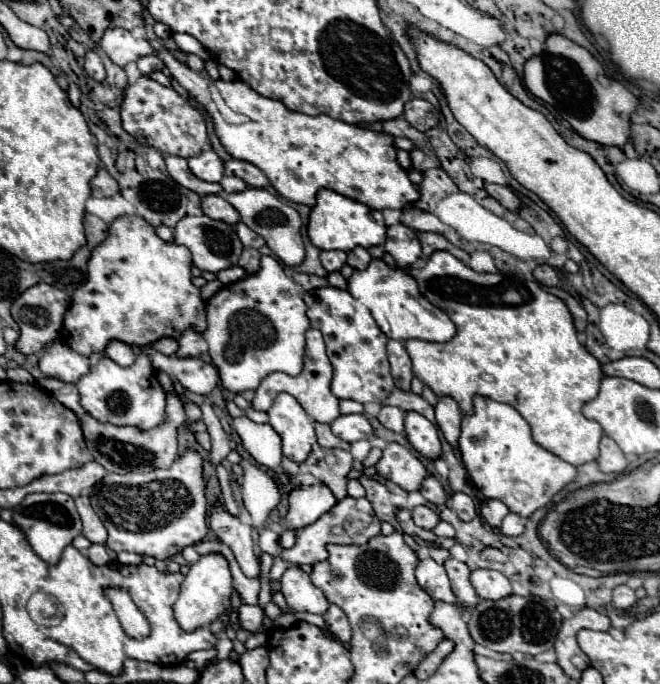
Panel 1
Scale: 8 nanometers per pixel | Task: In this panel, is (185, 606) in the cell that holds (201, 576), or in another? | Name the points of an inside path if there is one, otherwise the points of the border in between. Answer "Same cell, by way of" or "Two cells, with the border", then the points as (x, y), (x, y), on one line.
Same cell, by way of (182, 604)

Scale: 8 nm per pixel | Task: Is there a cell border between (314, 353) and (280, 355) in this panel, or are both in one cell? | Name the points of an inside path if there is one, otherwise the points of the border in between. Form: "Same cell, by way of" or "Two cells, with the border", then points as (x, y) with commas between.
Two cells, with the border (254, 391), (259, 387), (261, 380), (273, 372), (284, 372), (289, 374), (289, 376), (298, 376), (303, 371), (306, 333), (310, 327)

